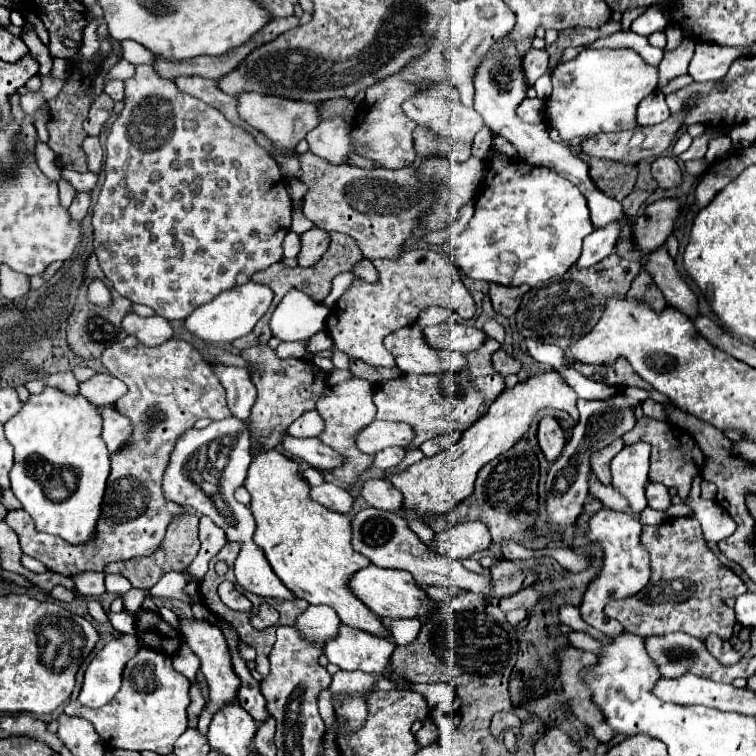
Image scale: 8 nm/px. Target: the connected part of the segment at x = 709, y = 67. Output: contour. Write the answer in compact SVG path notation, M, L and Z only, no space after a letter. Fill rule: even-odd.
M696 44L694 58L688 66L688 76L694 82L706 82L706 80L718 80L726 76L726 68L730 68L732 60L742 56L740 48L720 46L720 44Z

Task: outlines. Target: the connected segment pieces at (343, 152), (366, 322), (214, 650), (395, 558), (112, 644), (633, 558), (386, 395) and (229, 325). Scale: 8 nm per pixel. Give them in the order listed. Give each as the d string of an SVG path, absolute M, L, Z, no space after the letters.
M342 118L320 122L306 136L310 144L310 152L330 160L332 164L344 164L346 156L352 154L352 144L348 136L350 130L352 130L352 124L346 124Z
M408 250L400 260L374 260L374 266L380 274L378 284L358 280L344 292L328 316L326 330L334 340L334 348L350 360L362 360L374 368L394 368L396 362L384 348L384 338L414 324L418 314L428 306L446 306L460 318L476 316L476 304L470 292L464 288L458 268L446 256L432 250Z
M178 618L178 624L180 624L182 636L186 638L186 644L200 658L200 670L202 670L202 674L206 678L206 684L208 684L208 690L210 690L210 702L206 704L206 708L202 710L202 714L198 718L200 732L208 732L210 716L214 716L214 712L224 702L236 698L236 692L238 692L238 676L234 676L232 662L230 662L230 654L228 654L228 644L226 644L224 634L220 632L218 626L210 624L208 620L196 620L196 618Z
M370 508L364 512L358 512L352 518L352 546L356 552L364 554L374 566L380 568L398 568L406 570L414 576L416 586L450 586L456 584L458 588L474 594L490 594L494 584L492 576L488 574L476 574L466 570L458 560L450 560L446 556L434 554L410 528L408 520L396 512L384 512L378 508Z
M120 634L110 640L88 664L78 702L88 708L100 708L110 702L120 688L122 668L134 652L138 652L138 638L134 634Z
M602 506L598 512L594 512L588 518L586 532L582 532L578 524L576 524L576 530L578 530L576 538L584 538L602 548L602 568L600 568L598 576L588 584L582 604L580 604L582 620L606 636L618 636L618 632L624 632L624 628L616 620L604 616L604 606L608 604L608 600L626 598L626 596L642 590L646 580L650 580L650 560L646 556L646 550L640 546L642 524L630 514L616 512L616 510Z
M488 336L488 342L478 350L468 352L466 358L470 362L466 374L442 374L438 376L400 376L398 380L390 380L386 384L376 386L374 404L378 408L378 420L392 420L410 424L414 430L414 440L410 448L420 446L424 440L430 440L436 434L448 434L452 430L464 432L468 424L474 424L482 412L500 396L504 390L504 378L492 368L490 356L500 348L500 342Z
M246 282L242 286L234 286L230 290L220 292L216 298L212 298L210 302L198 306L188 318L186 318L186 328L188 332L192 332L196 338L210 342L210 344L218 344L218 342L234 342L236 338L246 336L256 322L266 314L266 310L270 308L272 302L272 290L264 284L254 284L254 282Z

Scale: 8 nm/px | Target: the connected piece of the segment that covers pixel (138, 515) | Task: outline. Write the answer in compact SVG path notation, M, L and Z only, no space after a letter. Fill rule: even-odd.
M126 336L124 340L114 342L110 348L106 348L102 352L102 364L108 368L108 372L112 376L120 378L128 386L128 392L114 402L114 408L118 412L122 412L122 416L130 418L132 434L128 438L126 448L122 448L122 450L118 450L110 456L112 458L110 460L112 470L110 470L110 476L108 476L108 486L106 486L106 494L104 494L104 502L102 502L102 516L98 520L98 540L90 540L90 544L70 546L70 544L66 544L66 540L62 540L58 536L38 532L34 528L34 522L30 520L30 516L26 516L26 512L22 512L22 510L8 510L8 514L4 518L4 522L18 534L24 554L40 560L42 564L46 564L48 570L64 574L64 576L84 572L84 570L100 572L110 562L120 562L120 560L136 558L136 556L154 554L164 540L164 534L166 534L166 528L168 528L170 520L178 512L184 512L178 504L166 502L164 496L162 496L162 490L160 490L162 472L168 464L168 454L172 452L174 440L184 430L192 428L194 422L200 420L200 418L222 420L222 418L232 416L232 414L228 414L226 392L224 392L220 380L214 376L212 364L186 340L172 338L172 340L168 340L160 346L150 348L150 346L144 346L142 342L138 342L138 338L134 338L134 336Z

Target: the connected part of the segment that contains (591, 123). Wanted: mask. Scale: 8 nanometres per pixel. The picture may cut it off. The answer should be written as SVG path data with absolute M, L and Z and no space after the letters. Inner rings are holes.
M618 48L618 50L582 50L576 58L560 64L552 72L552 94L546 98L546 124L554 130L558 130L562 142L570 142L580 136L592 136L598 132L622 132L630 130L636 124L636 106L642 98L646 98L650 92L656 90L658 82L658 70L642 60L638 52L630 48Z

